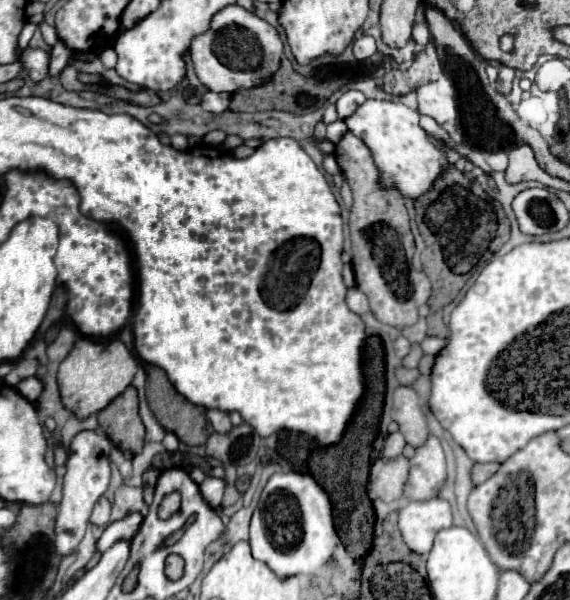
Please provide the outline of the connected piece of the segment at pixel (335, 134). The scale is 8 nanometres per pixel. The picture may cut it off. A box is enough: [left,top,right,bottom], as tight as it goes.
[326,120,348,142]

